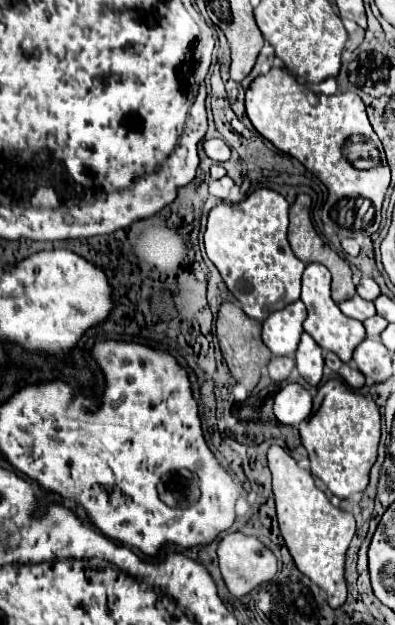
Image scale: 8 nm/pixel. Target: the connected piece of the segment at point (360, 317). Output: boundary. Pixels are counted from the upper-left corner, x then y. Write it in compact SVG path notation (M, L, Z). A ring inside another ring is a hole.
M355 295L355 297L351 297L351 299L343 301L343 303L339 303L339 309L341 309L347 317L357 319L357 321L365 321L365 319L369 319L369 317L375 315L375 305L373 305L371 301L361 299L359 295Z

